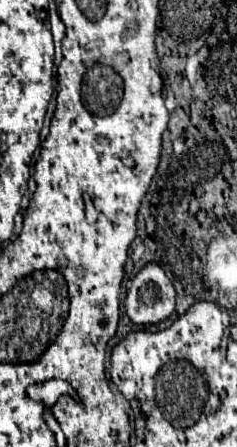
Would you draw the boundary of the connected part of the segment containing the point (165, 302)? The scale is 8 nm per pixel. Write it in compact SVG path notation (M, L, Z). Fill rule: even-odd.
M146 263L130 281L124 301L126 315L136 325L150 325L166 319L174 311L176 293L158 263Z

